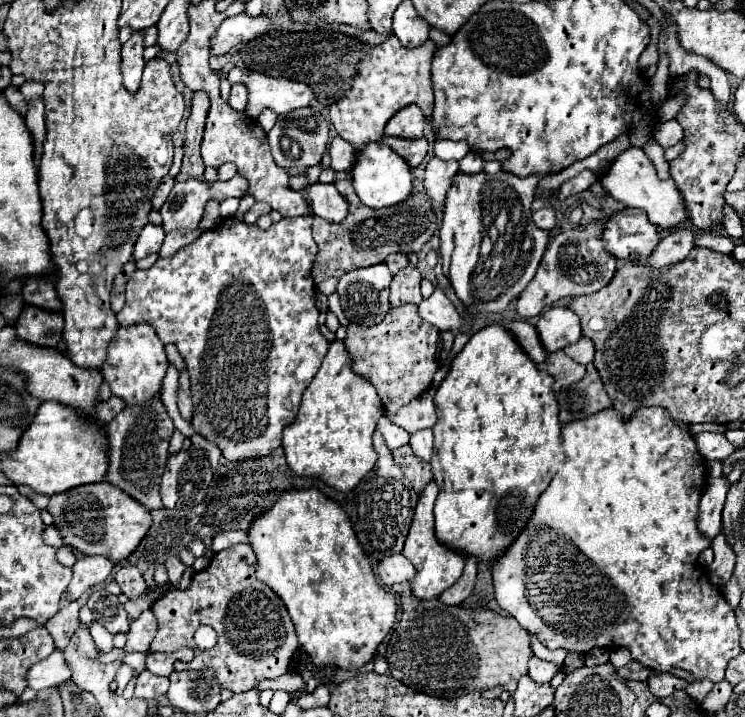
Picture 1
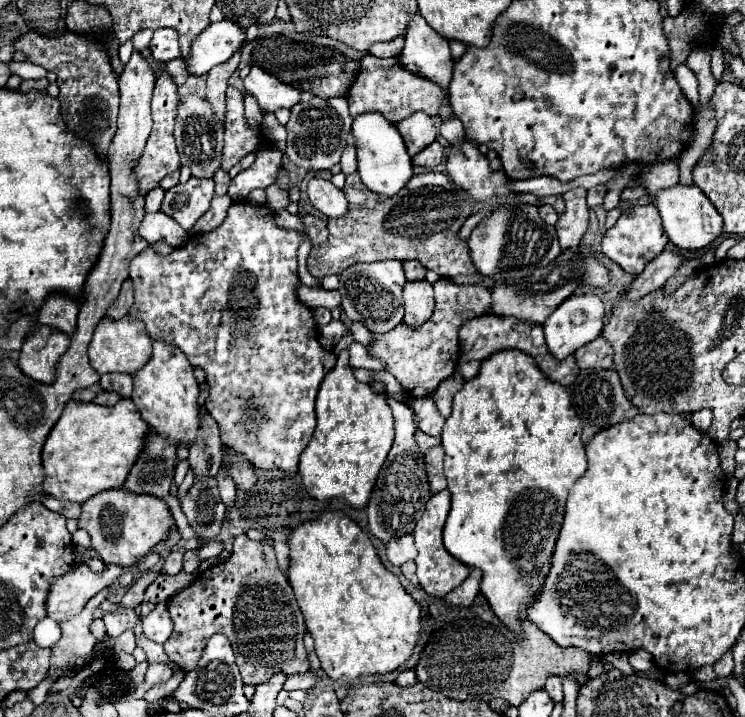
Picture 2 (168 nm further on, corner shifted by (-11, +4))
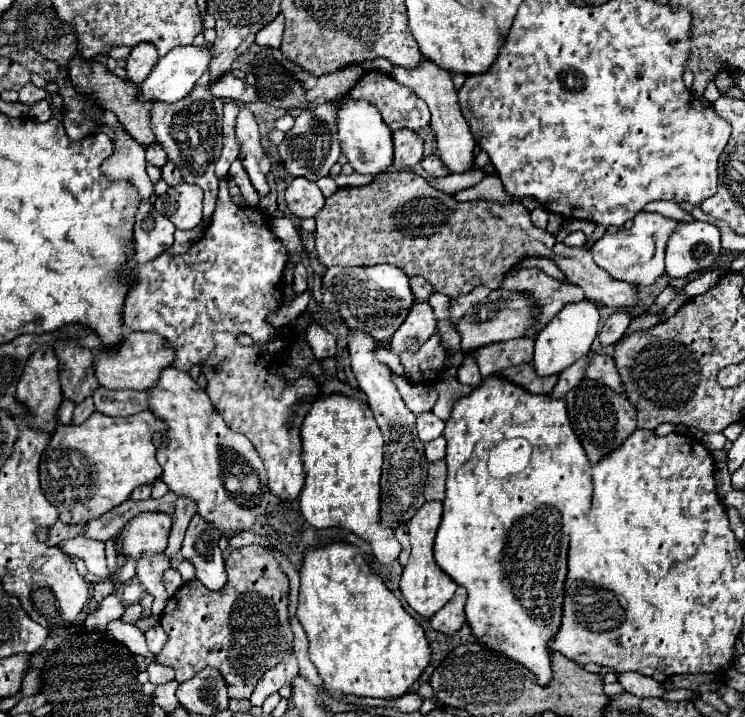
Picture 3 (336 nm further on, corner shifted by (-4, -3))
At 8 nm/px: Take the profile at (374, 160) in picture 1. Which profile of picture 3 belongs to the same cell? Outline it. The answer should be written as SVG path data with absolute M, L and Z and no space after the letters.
M349 95L339 99L335 107L337 107L335 125L339 133L339 143L347 161L353 165L357 173L365 175L383 173L393 163L393 137L391 137L393 133L389 131L389 127L385 127L385 121L381 119L377 107L365 103L363 99L349 99Z

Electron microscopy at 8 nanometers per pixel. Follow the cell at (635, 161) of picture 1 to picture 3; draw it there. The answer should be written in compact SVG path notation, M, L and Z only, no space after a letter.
M693 221L679 223L671 235L665 253L665 265L669 277L687 279L693 273L703 273L721 257L719 229L713 223Z

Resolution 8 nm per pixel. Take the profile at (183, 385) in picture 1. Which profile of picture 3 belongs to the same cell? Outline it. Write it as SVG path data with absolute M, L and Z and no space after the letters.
M177 499L175 513L171 515L173 517L173 529L171 529L171 535L169 535L169 545L165 549L165 555L169 559L173 559L173 557L179 555L179 549L181 549L187 525L189 525L189 521L191 521L191 517L193 517L195 511L197 511L197 507L195 507L193 501L189 501L189 499Z

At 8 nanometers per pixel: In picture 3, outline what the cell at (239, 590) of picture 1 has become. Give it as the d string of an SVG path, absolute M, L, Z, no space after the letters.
M251 545L231 551L227 559L227 583L221 591L209 591L197 581L185 583L167 603L161 615L161 627L169 635L167 645L157 655L157 663L175 669L179 683L189 681L205 667L217 667L229 687L231 699L249 699L261 675L279 663L281 655L293 645L293 633L289 629L289 579L281 571L277 559L261 545Z

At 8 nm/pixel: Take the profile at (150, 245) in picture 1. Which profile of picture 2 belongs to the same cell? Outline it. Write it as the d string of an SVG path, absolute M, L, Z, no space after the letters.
M164 212L144 214L144 220L140 224L140 236L148 244L166 242L172 248L178 248L186 242L186 230L180 228L170 216L164 216Z

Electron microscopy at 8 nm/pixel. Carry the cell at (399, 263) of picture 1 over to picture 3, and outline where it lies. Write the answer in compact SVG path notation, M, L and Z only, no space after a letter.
M413 277L411 279L411 289L415 293L415 301L419 301L419 303L427 301L435 293L435 289L429 285L429 281L421 279L421 277Z

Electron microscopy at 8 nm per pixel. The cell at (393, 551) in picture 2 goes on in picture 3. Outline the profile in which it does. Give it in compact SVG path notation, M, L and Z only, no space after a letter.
M345 395L319 397L301 425L301 443L303 443L301 459L305 469L305 487L299 495L299 503L307 523L313 525L315 529L329 529L329 527L347 529L357 537L369 541L371 551L379 563L389 565L391 561L395 561L399 557L401 545L395 539L393 531L389 531L389 527L381 527L379 477L383 469L383 435L373 419L371 409L365 403L357 399L349 399Z

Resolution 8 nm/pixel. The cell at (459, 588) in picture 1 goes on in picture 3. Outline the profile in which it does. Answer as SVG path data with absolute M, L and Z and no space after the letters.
M457 587L453 599L439 611L431 617L431 625L435 631L443 633L443 635L453 635L457 633L463 623L465 623L465 601L467 601L467 591L465 587Z

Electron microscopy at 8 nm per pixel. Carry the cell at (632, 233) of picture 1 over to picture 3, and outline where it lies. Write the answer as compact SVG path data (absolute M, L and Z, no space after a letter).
M641 211L633 219L631 229L619 229L615 233L605 233L593 247L591 255L595 263L605 269L609 275L613 275L619 281L627 281L633 285L643 285L649 287L657 283L657 279L665 273L665 247L669 241L669 235L679 227L679 221L663 217L659 213L647 213Z

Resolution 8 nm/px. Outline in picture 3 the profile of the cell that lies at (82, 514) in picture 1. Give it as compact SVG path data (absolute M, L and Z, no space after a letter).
M139 513L133 517L117 537L117 549L121 547L127 557L139 559L145 555L163 553L171 533L171 515L167 513Z

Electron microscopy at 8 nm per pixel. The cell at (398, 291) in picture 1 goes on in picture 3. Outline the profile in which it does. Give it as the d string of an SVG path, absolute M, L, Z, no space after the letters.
M415 303L413 309L409 311L405 323L397 329L397 333L391 339L391 351L401 353L401 351L417 351L435 331L435 313L431 305L425 303Z

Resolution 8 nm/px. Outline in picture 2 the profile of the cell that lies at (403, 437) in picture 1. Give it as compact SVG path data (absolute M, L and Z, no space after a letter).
M416 430L416 444L418 444L420 452L426 452L428 448L432 448L432 446L440 444L440 438L432 438L432 436L428 436L428 434L424 434L424 432Z

